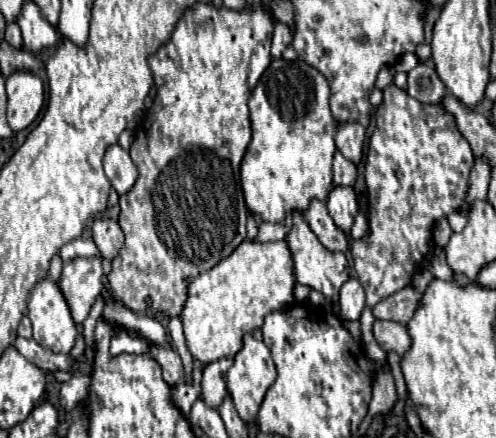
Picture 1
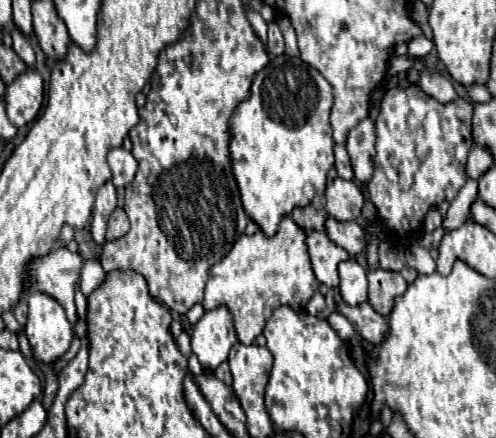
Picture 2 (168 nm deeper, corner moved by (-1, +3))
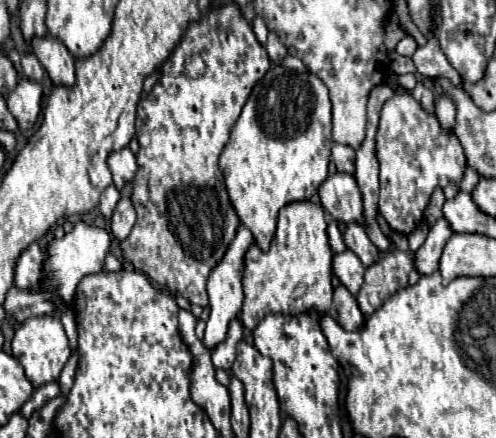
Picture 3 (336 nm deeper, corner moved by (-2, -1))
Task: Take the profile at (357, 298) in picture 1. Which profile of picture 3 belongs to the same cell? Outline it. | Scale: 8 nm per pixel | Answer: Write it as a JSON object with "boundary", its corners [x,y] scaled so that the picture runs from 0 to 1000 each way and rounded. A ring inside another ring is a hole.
{"boundary":[[[698,568],[694,578],[677,578],[673,582],[673,628],[685,637],[685,646],[710,669],[722,674],[726,655],[730,655],[730,637],[734,637],[734,605],[726,600],[726,591]]]}

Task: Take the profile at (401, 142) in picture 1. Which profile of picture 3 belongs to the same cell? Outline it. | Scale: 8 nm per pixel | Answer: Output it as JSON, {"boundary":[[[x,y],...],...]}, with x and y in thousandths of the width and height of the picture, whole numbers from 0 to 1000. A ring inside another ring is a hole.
{"boundary":[[[794,217],[774,235],[758,304],[758,358],[766,372],[766,491],[810,537],[827,537],[847,509],[871,436],[907,413],[927,418],[940,386],[940,358],[919,308],[899,304],[883,272],[863,263],[831,217]]]}

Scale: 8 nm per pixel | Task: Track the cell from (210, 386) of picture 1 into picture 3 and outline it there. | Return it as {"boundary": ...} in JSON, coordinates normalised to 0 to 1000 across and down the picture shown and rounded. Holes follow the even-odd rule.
{"boundary":[[[484,514],[476,523],[476,537],[468,546],[468,555],[460,559],[452,587],[435,600],[435,610],[423,619],[423,632],[419,632],[419,674],[423,674],[423,728],[415,737],[415,760],[411,760],[411,788],[423,797],[423,792],[435,792],[452,769],[456,769],[456,756],[460,756],[460,742],[464,742],[464,728],[472,728],[472,719],[484,715],[484,701],[488,701],[488,683],[492,683],[492,669],[488,669],[488,619],[492,619],[492,582],[500,573],[500,564],[512,555],[512,541],[508,532]]]}

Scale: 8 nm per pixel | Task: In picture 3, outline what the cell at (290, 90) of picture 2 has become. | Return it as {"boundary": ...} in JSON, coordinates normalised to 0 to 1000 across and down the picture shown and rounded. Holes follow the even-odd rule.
{"boundary":[[[552,148],[540,167],[512,194],[488,263],[468,290],[464,322],[444,354],[444,386],[464,445],[464,463],[492,518],[512,537],[516,559],[540,573],[544,550],[556,527],[560,482],[589,459],[629,454],[645,418],[661,404],[665,340],[669,340],[669,263],[665,221],[657,194],[629,167],[585,162],[569,148]]]}

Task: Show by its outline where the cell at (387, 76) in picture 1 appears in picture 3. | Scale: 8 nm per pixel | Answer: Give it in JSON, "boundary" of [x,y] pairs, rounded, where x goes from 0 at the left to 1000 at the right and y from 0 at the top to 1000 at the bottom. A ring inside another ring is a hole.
{"boundary":[[[863,89],[863,98],[855,107],[843,107],[839,121],[831,126],[831,139],[843,158],[847,171],[855,176],[903,176],[919,199],[927,199],[927,171],[915,162],[915,153],[907,153],[895,116],[887,112],[883,89]]]}

